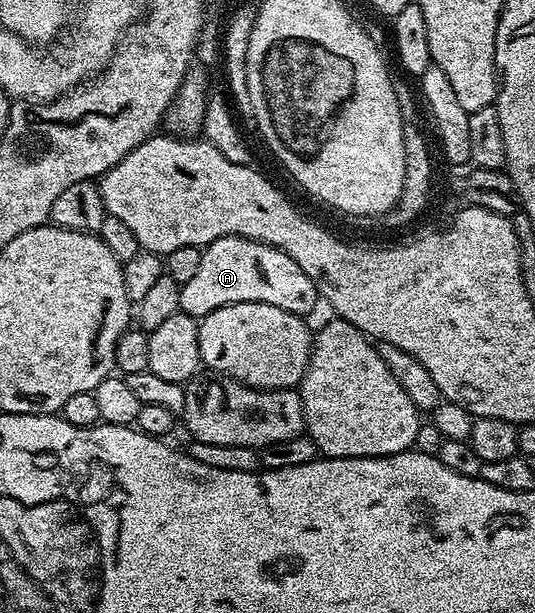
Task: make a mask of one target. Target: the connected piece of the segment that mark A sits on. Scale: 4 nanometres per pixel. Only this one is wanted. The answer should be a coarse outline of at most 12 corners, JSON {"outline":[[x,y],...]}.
{"outline":[[239,235],[203,250],[180,310],[320,303],[288,253]]}

